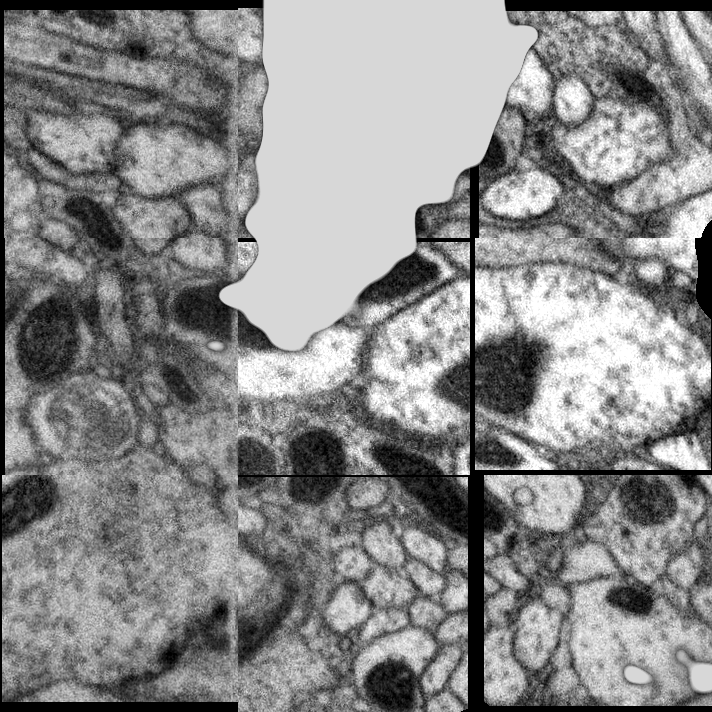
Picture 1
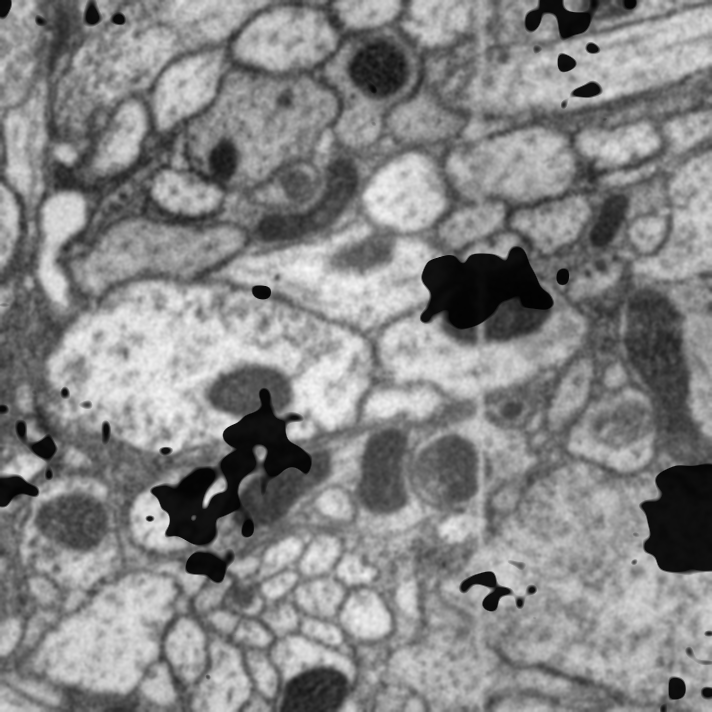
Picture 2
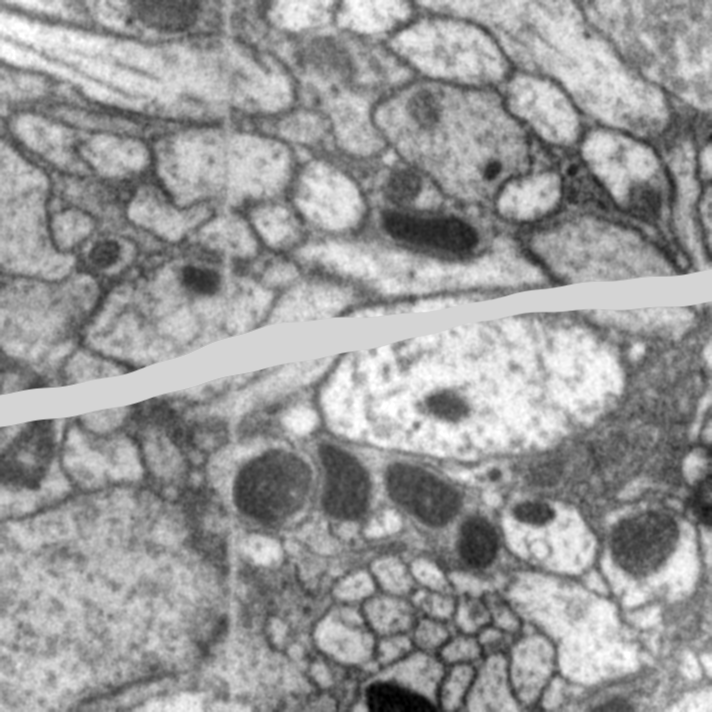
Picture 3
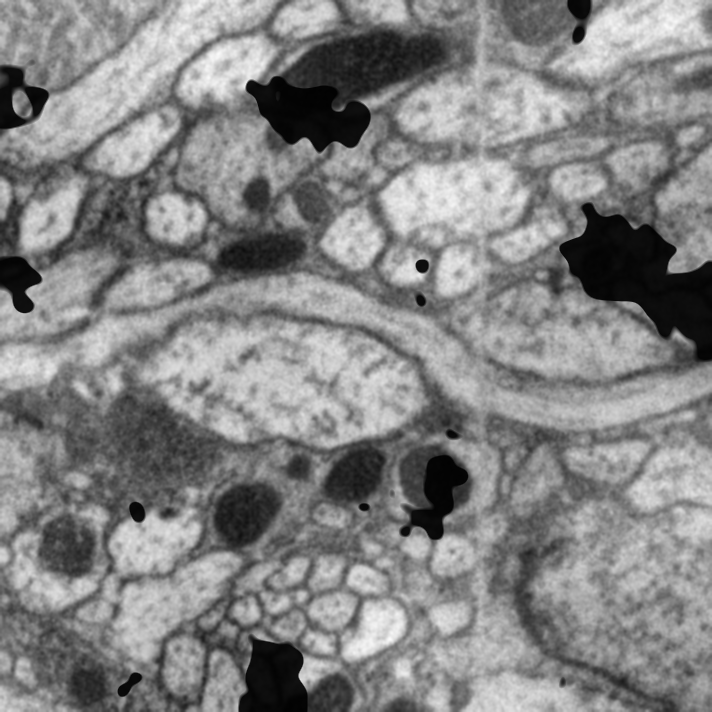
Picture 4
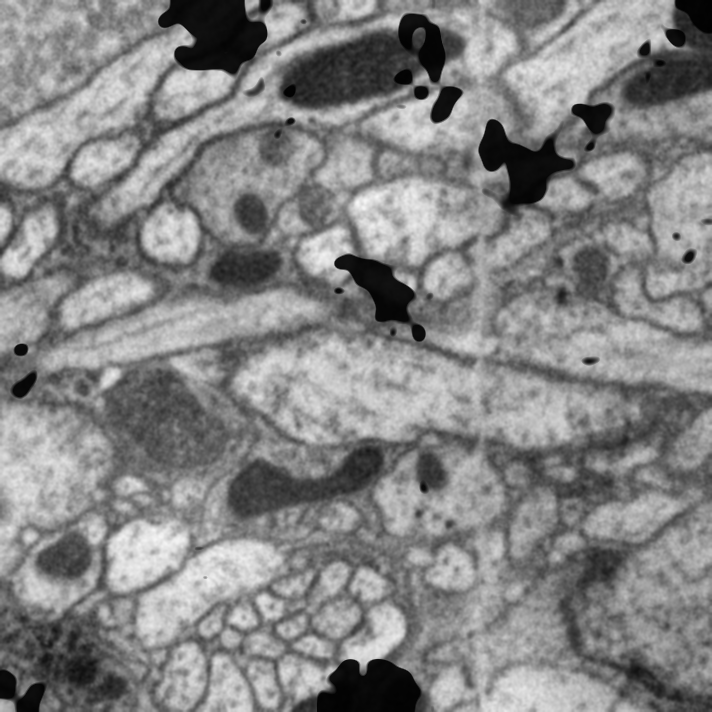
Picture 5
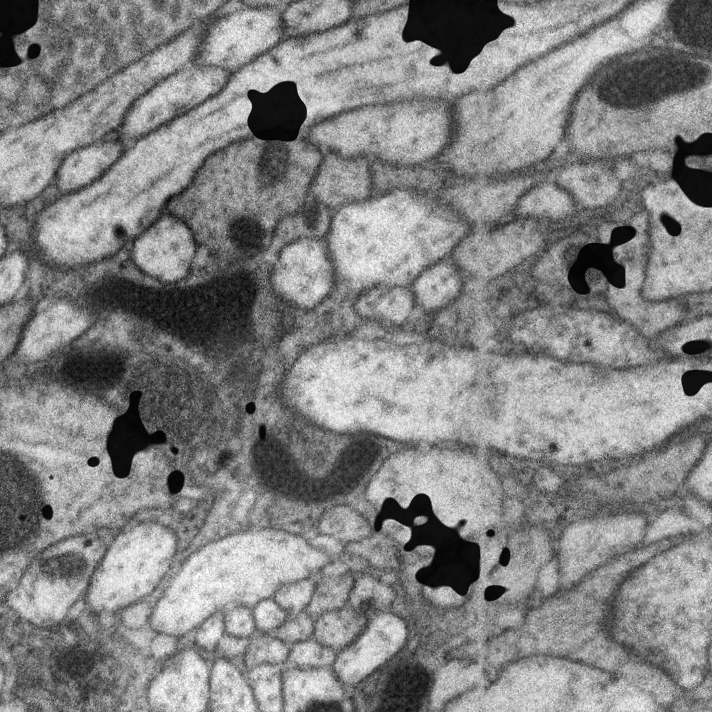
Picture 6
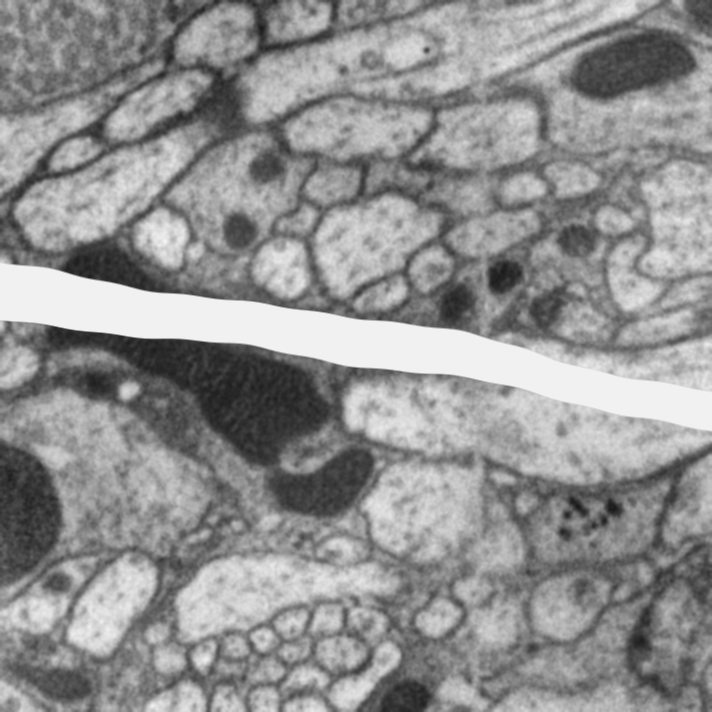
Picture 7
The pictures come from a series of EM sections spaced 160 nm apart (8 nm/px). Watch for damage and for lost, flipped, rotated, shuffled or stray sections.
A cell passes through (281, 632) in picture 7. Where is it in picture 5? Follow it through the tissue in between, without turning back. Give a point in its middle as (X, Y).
(296, 586)

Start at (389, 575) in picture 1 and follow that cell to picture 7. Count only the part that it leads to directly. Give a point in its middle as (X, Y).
(343, 653)

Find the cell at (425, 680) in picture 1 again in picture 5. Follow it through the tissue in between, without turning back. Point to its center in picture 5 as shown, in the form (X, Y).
(261, 674)

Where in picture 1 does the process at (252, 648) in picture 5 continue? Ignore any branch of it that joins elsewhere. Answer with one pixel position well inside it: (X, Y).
(457, 629)

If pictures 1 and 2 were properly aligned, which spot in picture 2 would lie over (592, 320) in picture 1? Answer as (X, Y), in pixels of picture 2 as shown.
(118, 326)

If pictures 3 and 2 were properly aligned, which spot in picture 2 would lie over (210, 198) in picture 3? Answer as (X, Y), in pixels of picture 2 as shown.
(497, 219)

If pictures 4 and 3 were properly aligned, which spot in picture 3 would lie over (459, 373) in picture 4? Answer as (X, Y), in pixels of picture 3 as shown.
(255, 387)

